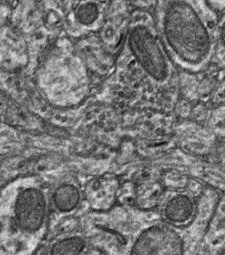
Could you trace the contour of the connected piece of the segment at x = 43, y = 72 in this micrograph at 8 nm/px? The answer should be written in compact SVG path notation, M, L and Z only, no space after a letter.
M66 35L58 37L46 52L34 81L48 103L57 108L77 107L87 98L91 88L89 71L75 49L74 40Z

